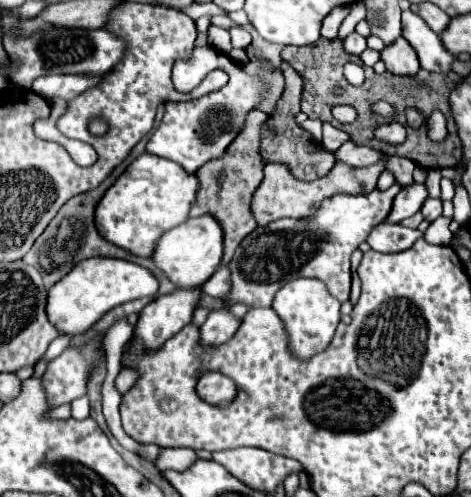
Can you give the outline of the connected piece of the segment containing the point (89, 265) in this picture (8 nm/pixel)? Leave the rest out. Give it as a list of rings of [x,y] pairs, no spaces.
[[[88,258],[76,264],[76,268],[72,268],[60,282],[56,282],[56,286],[48,290],[46,312],[50,322],[62,334],[76,336],[88,330],[114,306],[144,296],[156,296],[156,292],[158,280],[148,268],[118,258]]]

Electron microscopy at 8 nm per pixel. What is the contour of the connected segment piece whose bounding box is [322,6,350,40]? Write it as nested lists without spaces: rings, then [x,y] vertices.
[[[340,6],[340,8],[334,8],[326,18],[324,18],[324,24],[322,24],[322,36],[328,38],[328,40],[334,40],[338,38],[338,28],[344,20],[344,16],[348,14],[350,6]]]

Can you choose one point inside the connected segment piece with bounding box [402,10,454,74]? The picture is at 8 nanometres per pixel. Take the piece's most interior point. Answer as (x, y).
(432, 55)

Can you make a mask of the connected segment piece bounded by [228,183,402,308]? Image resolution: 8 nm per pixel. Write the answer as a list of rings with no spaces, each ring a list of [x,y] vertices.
[[[393,184],[389,189],[380,191],[378,188],[368,192],[368,194],[358,194],[356,196],[356,210],[354,210],[354,196],[352,194],[336,194],[332,198],[326,198],[316,214],[308,218],[280,218],[274,220],[266,226],[258,226],[252,234],[248,234],[240,246],[234,252],[234,258],[230,260],[230,270],[232,270],[232,292],[228,304],[234,302],[244,302],[252,308],[260,306],[270,306],[274,294],[290,280],[300,278],[300,276],[316,276],[322,282],[326,282],[328,290],[340,300],[346,302],[350,296],[350,254],[368,238],[370,230],[374,226],[385,221],[392,207],[393,199],[400,192],[402,186]]]

